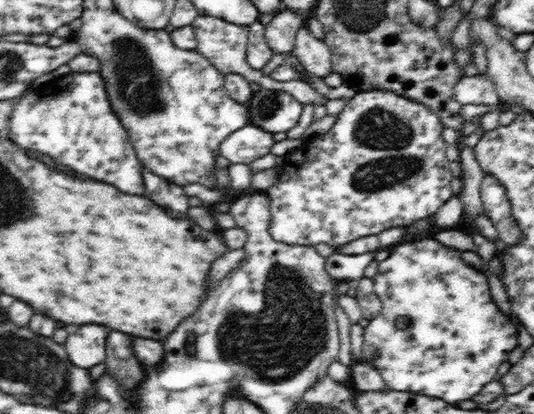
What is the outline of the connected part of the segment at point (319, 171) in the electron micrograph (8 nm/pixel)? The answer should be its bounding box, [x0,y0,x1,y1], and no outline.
[264,90,453,252]

